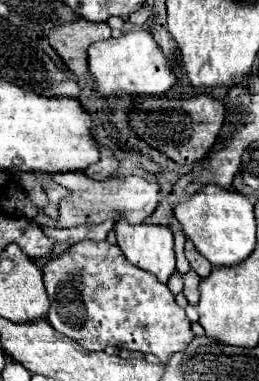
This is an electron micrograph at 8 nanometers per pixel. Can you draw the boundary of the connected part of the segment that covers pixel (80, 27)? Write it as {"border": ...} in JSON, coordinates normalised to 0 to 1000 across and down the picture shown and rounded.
{"border":[[[313,47],[274,63],[228,63],[228,73],[189,84],[197,126],[290,199],[336,194],[336,126],[413,100],[429,100],[429,73],[413,63],[359,63]]]}

